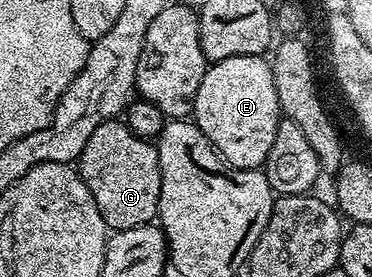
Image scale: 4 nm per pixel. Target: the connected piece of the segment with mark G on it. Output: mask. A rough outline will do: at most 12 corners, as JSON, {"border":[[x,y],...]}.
{"border":[[123,119],[78,161],[109,229],[153,223],[160,163]]}

